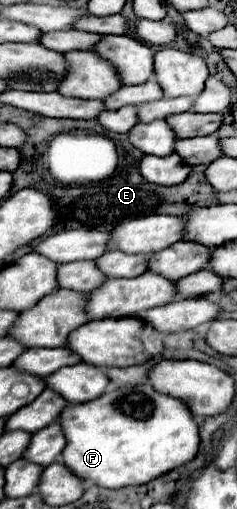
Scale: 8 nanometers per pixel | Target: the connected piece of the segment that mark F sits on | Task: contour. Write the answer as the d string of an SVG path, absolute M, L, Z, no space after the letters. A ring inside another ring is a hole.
M149 383L135 385L135 387L121 387L115 391L107 391L101 397L79 403L67 405L59 415L59 425L67 439L67 445L61 453L61 463L73 471L83 481L93 481L99 487L107 489L121 489L127 485L143 485L159 475L191 461L199 449L199 427L193 421L193 415L185 409L185 403L171 399L169 395L157 393Z

